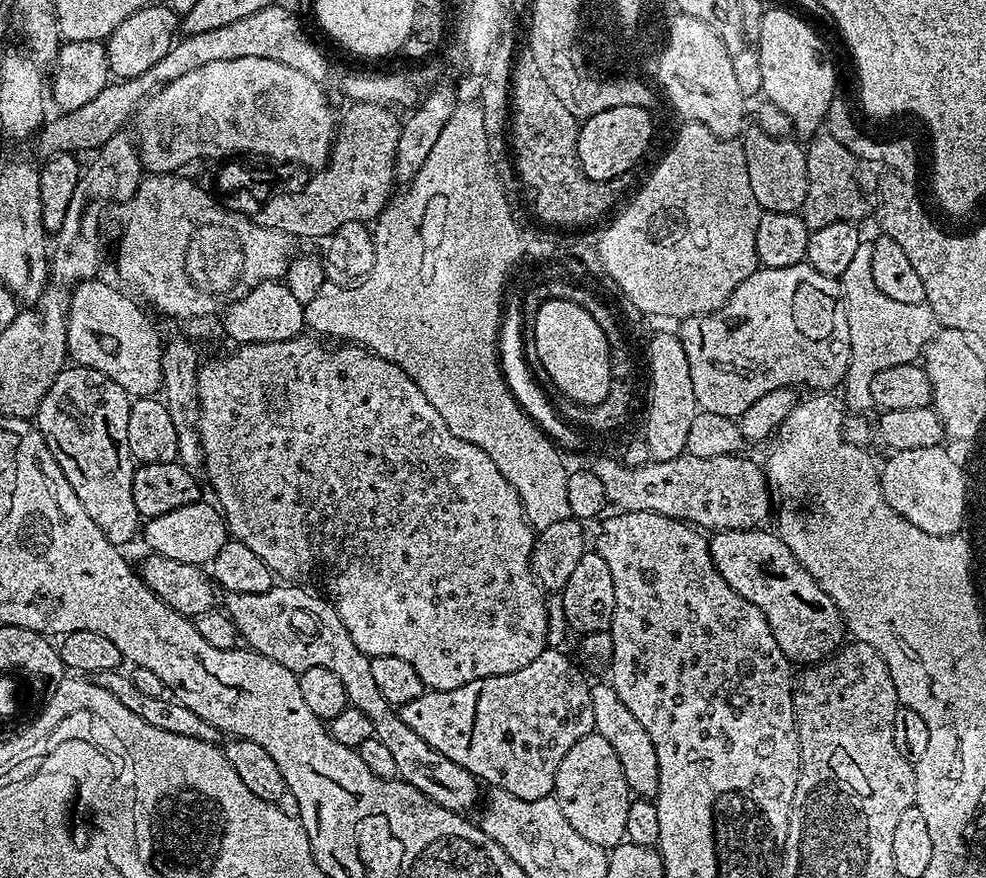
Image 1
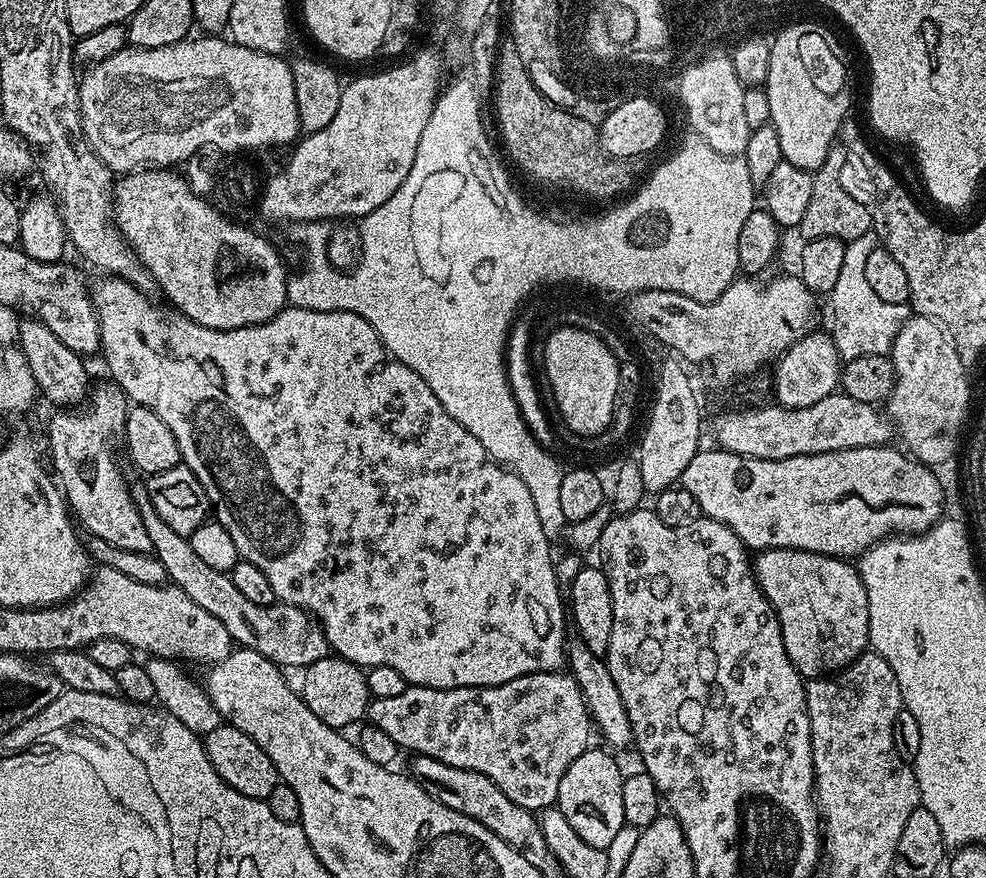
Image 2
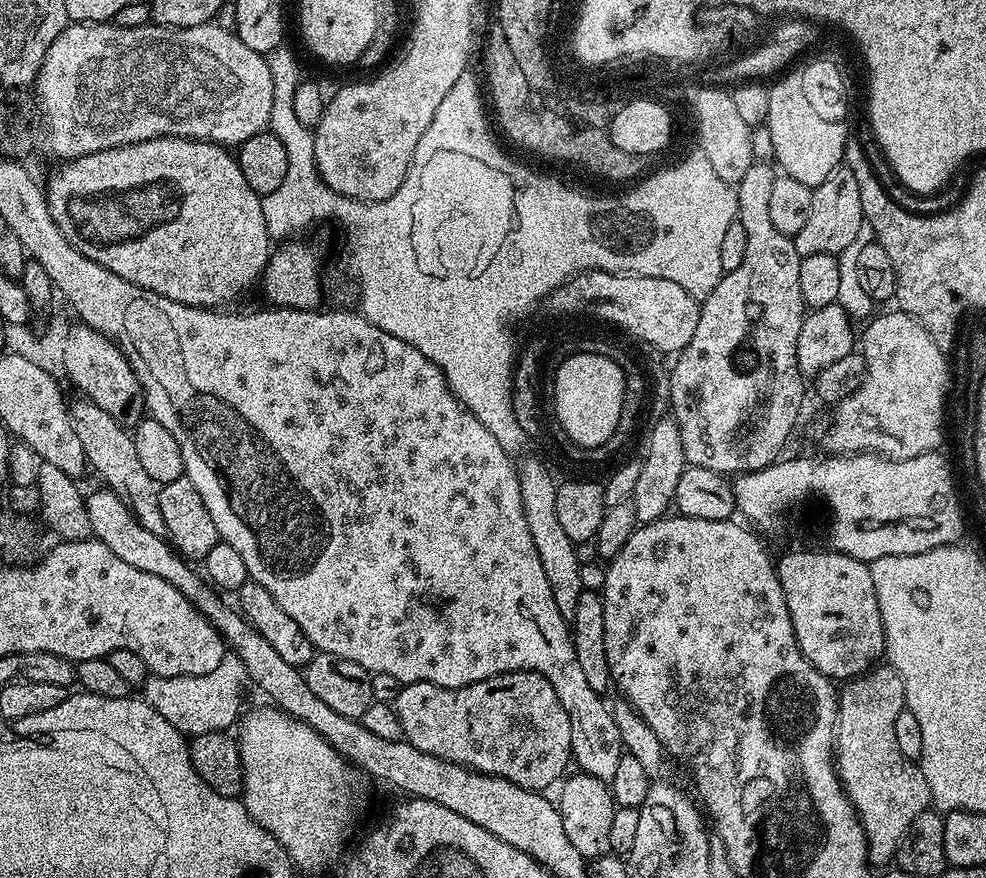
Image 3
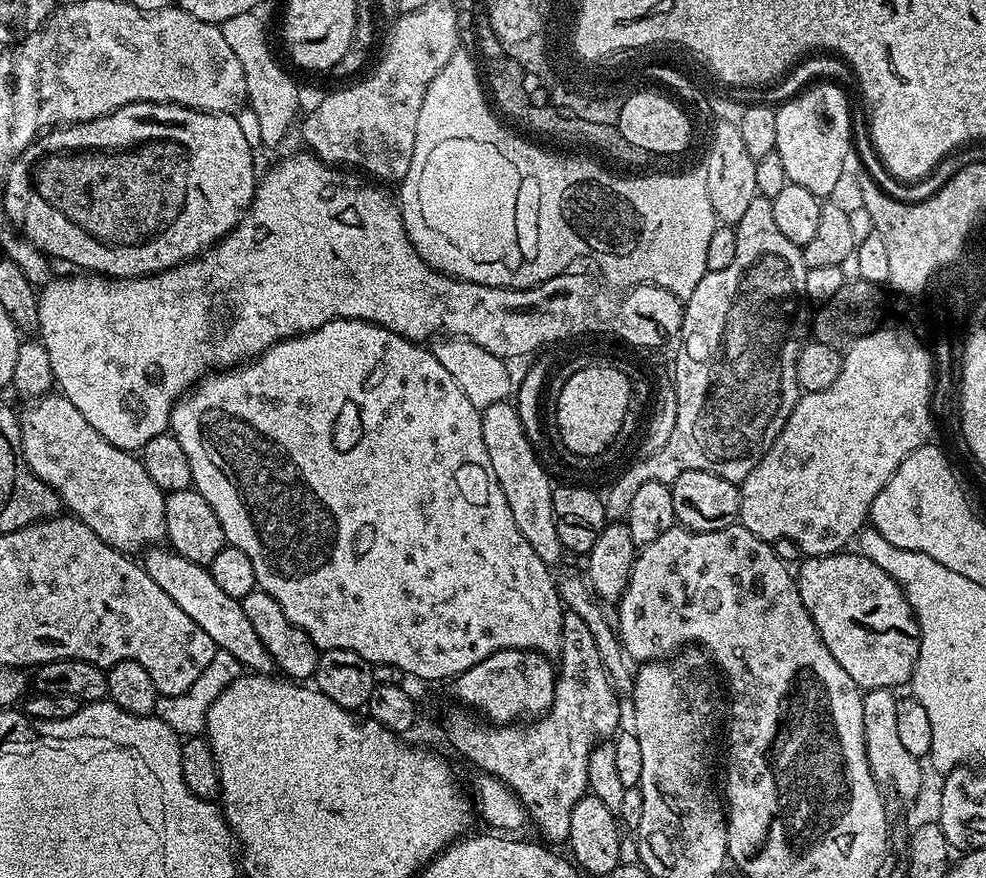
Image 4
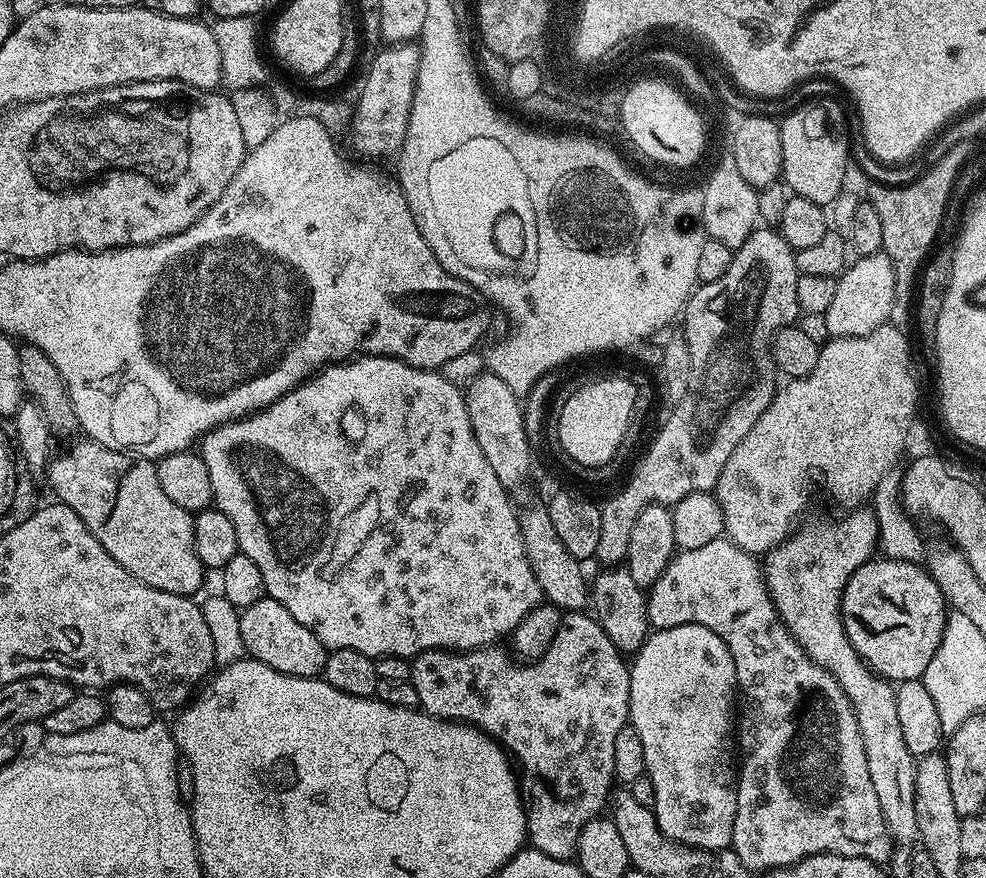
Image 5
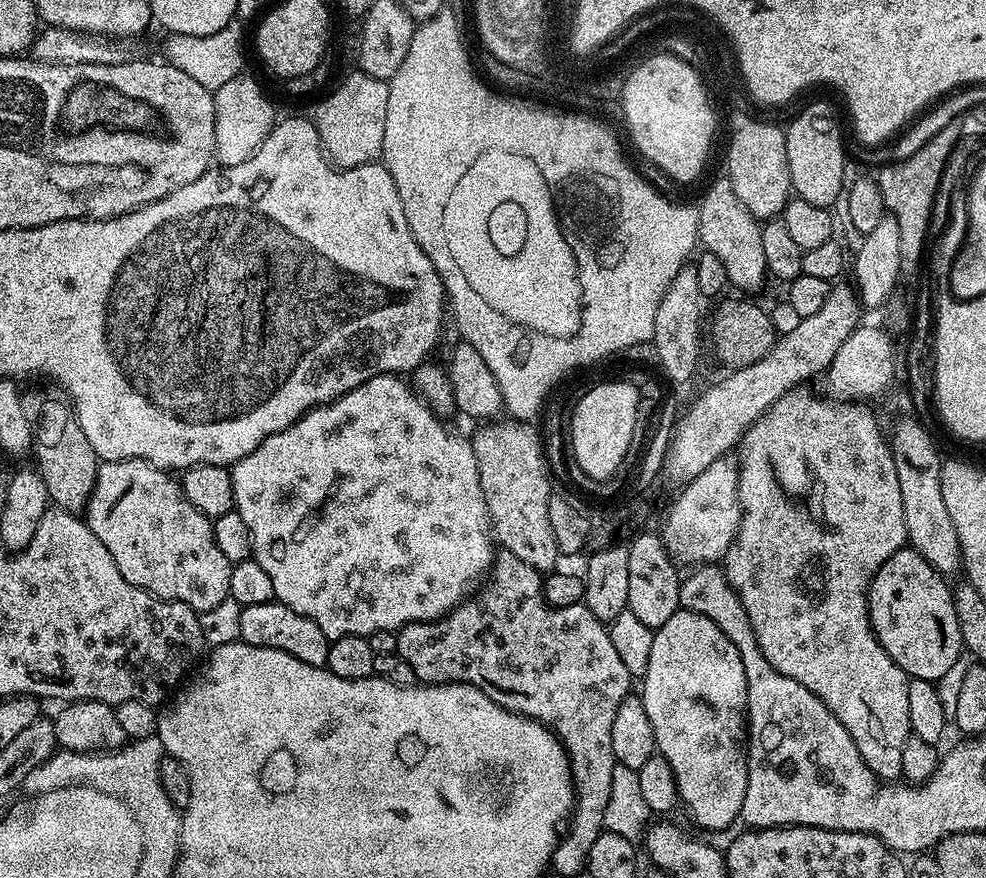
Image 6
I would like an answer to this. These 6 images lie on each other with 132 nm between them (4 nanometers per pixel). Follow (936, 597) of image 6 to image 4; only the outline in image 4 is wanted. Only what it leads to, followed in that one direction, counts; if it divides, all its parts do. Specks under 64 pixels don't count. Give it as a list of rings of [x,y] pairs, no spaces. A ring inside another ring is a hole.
[[[841,550],[835,552],[832,556],[810,556],[801,559],[801,561],[800,572],[797,571],[795,573],[798,594],[801,595],[802,605],[809,612],[809,616],[814,622],[814,626],[826,646],[826,650],[830,650],[830,654],[834,654],[834,662],[838,662],[838,666],[842,666],[842,670],[846,670],[846,674],[850,674],[850,678],[854,678],[854,682],[862,690],[870,688],[890,688],[896,690],[899,689],[899,684],[907,685],[912,679],[912,671],[918,662],[920,627],[916,625],[916,616],[912,613],[912,608],[908,605],[908,600],[904,597],[904,591],[898,586],[898,582],[894,582],[894,578],[890,578],[890,574],[886,574],[886,570],[882,570],[882,566],[870,562],[870,558],[860,555],[859,551],[856,550]]]

